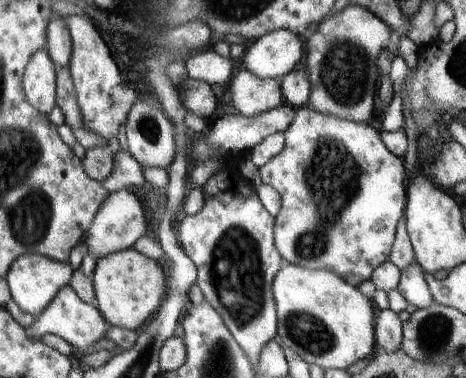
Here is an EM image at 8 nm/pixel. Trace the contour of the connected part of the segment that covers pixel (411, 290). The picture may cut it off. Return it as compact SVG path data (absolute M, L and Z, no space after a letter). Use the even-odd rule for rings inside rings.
M416 262L401 272L397 289L408 303L418 309L428 308L433 303L422 268Z

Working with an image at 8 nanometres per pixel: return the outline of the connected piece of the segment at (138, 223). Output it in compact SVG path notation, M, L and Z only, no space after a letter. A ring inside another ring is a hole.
M128 189L109 192L88 227L84 241L97 260L103 256L132 249L138 238L146 235L146 216L140 200Z

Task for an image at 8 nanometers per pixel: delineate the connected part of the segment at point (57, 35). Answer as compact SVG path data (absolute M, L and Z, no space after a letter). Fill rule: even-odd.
M58 17L50 19L46 36L47 44L45 49L54 64L67 67L72 54L73 44L65 20Z

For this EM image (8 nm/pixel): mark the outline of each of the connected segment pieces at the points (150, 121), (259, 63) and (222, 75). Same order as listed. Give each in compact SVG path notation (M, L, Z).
M138 99L131 106L126 122L128 152L142 167L166 169L176 154L175 129L164 110L152 106L146 99Z
M286 29L272 31L255 40L242 57L242 66L260 79L281 79L302 58L298 36Z
M211 47L190 54L185 62L186 72L193 79L208 84L229 84L232 76L232 61L220 56Z

